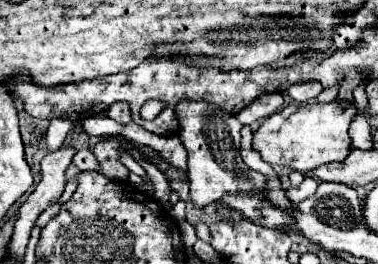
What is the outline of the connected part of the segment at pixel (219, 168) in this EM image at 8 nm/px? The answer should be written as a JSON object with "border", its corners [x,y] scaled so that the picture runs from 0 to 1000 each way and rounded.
{"border":[[[479,383],[468,398],[468,436],[479,451],[474,519],[500,580],[500,746],[516,784],[542,784],[553,769],[579,769],[590,739],[632,739],[659,723],[701,723],[712,708],[712,686],[685,648],[659,640],[638,587],[632,587],[632,542],[638,542],[638,466],[585,420],[574,398],[553,398],[542,383]]]}

